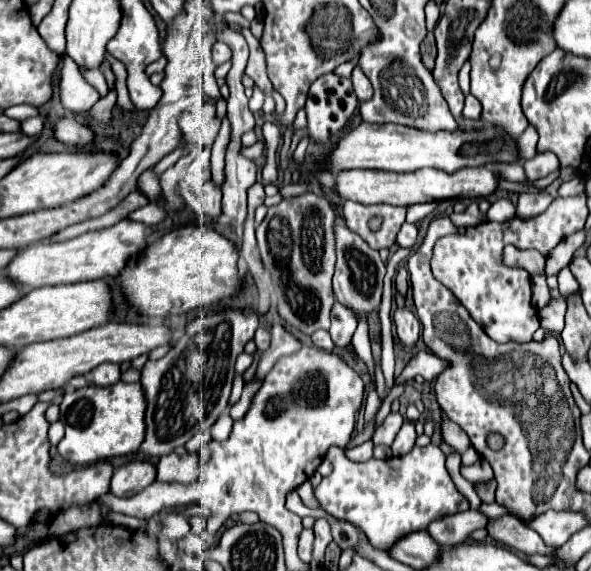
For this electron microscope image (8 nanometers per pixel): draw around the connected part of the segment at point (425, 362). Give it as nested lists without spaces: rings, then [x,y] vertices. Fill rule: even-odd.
[[[419,350],[409,364],[405,366],[405,370],[394,381],[395,385],[405,382],[407,379],[414,379],[417,375],[423,376],[427,382],[431,382],[439,372],[443,372],[449,366],[447,360],[427,352],[427,350]]]

